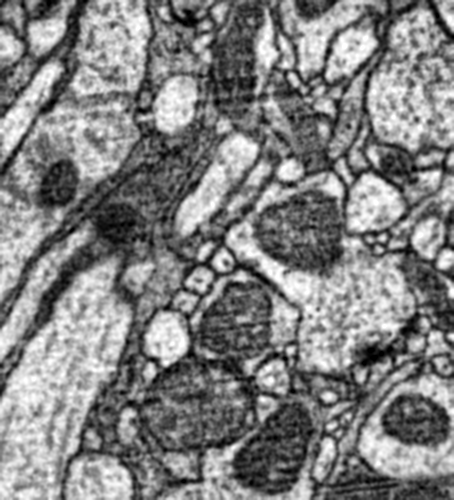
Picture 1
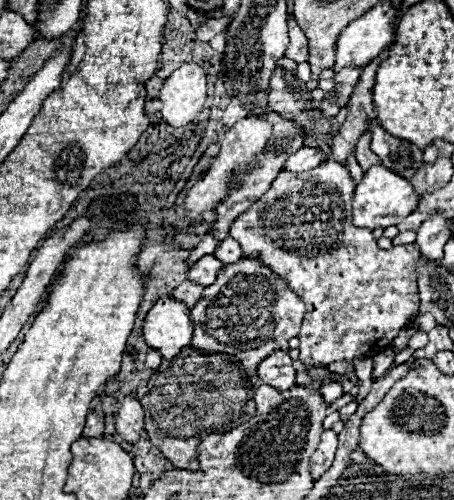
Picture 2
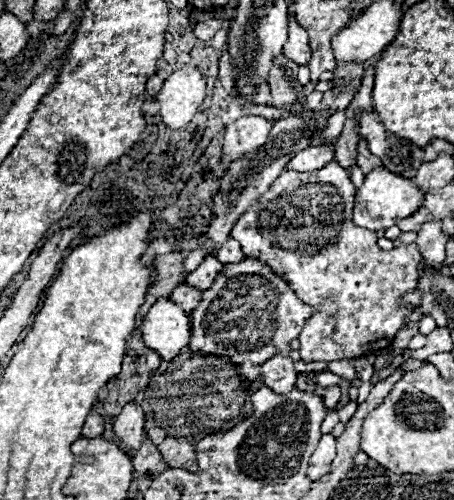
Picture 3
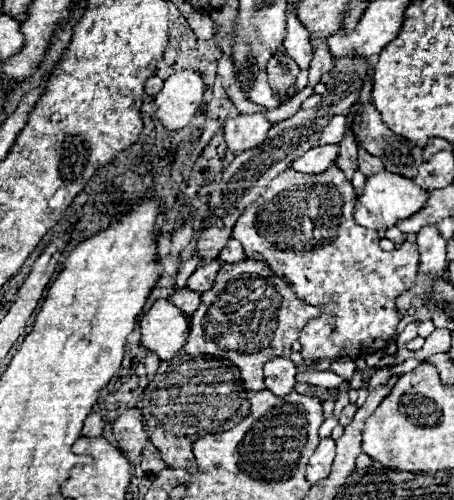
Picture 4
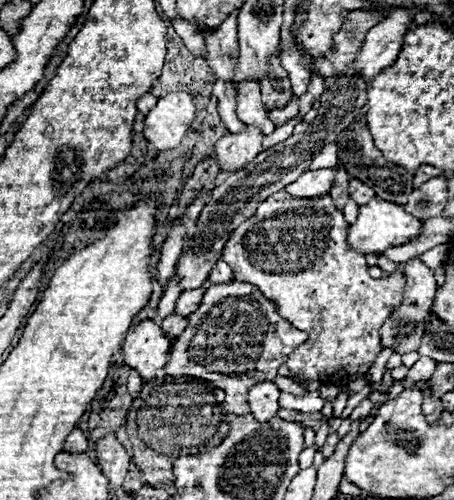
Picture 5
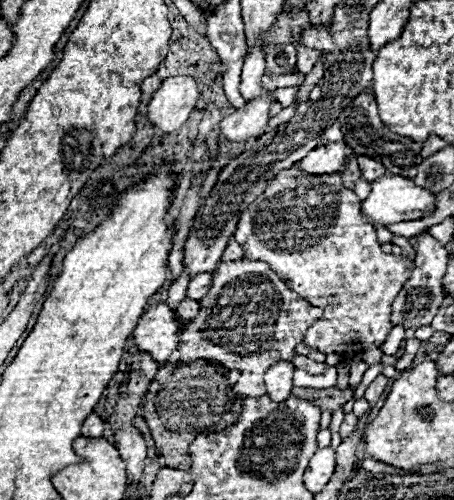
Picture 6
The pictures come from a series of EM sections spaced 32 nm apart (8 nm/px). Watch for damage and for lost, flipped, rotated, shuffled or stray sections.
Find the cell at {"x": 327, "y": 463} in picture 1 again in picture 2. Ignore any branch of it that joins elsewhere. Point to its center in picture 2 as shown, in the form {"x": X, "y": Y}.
{"x": 323, "y": 458}

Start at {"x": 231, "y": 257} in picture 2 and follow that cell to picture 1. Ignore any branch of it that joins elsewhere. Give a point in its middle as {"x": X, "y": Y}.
{"x": 223, "y": 262}

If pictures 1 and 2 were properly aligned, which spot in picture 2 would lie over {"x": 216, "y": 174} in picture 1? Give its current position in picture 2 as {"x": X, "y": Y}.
{"x": 224, "y": 163}

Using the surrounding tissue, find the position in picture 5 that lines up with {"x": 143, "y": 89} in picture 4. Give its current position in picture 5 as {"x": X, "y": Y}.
{"x": 137, "y": 107}

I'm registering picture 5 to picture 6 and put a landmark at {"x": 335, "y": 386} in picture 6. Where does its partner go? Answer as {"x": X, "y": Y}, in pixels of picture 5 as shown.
{"x": 319, "y": 410}

